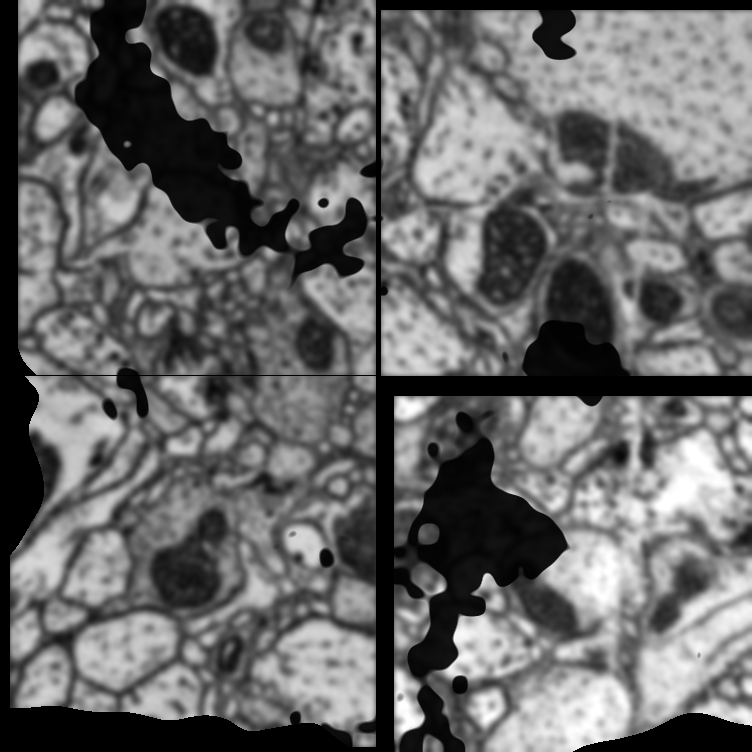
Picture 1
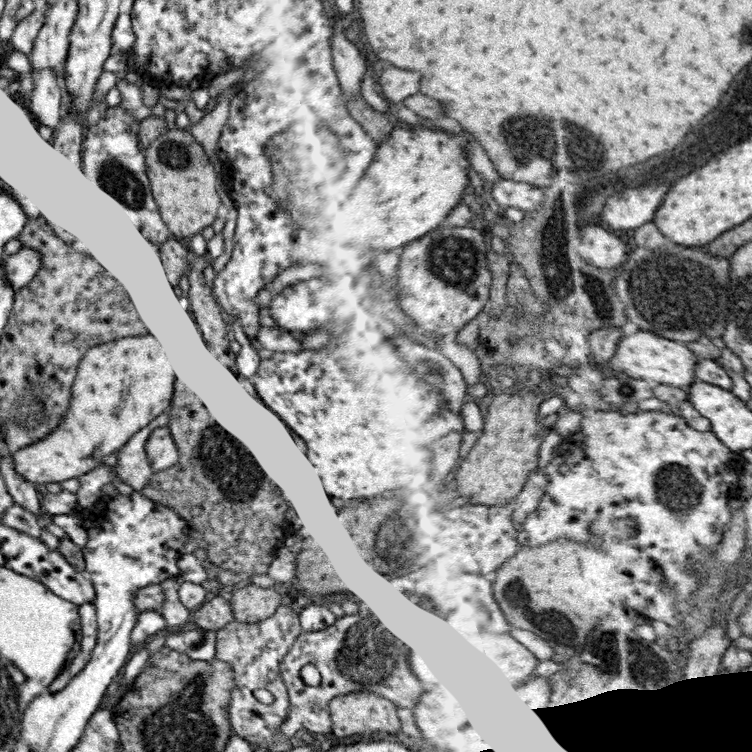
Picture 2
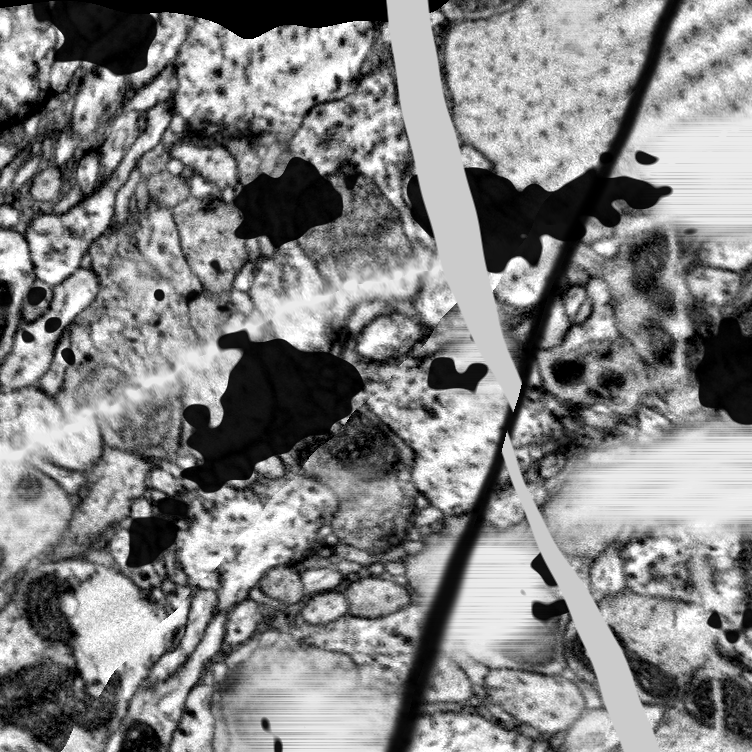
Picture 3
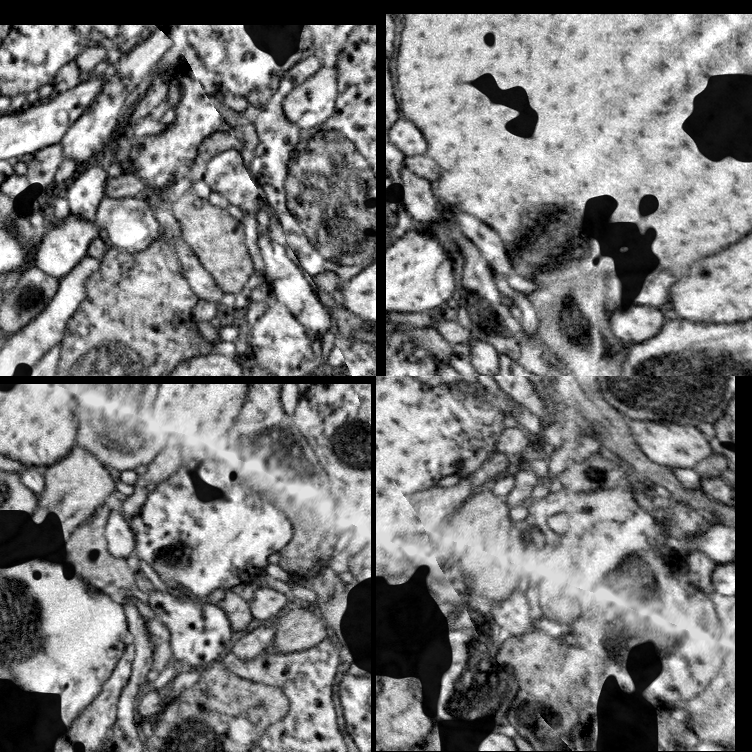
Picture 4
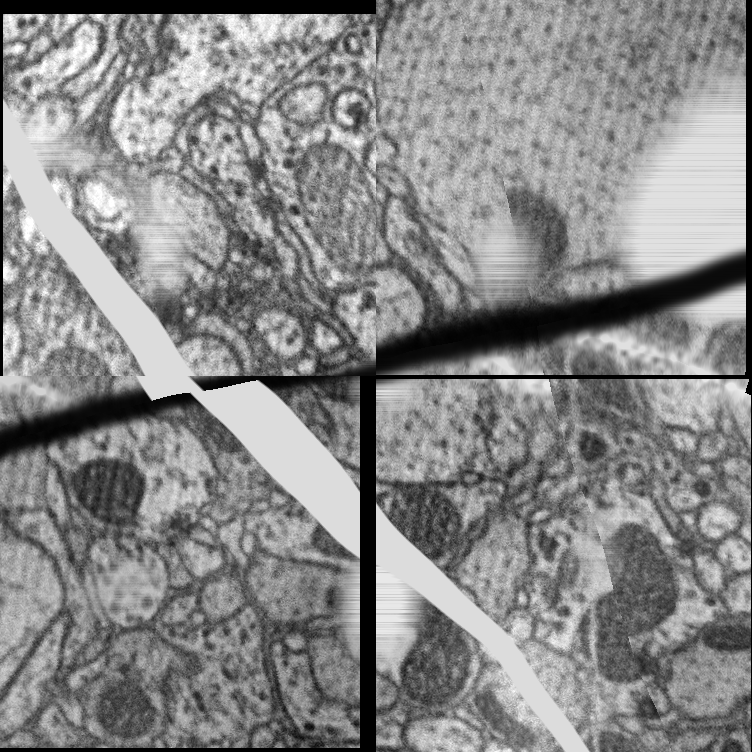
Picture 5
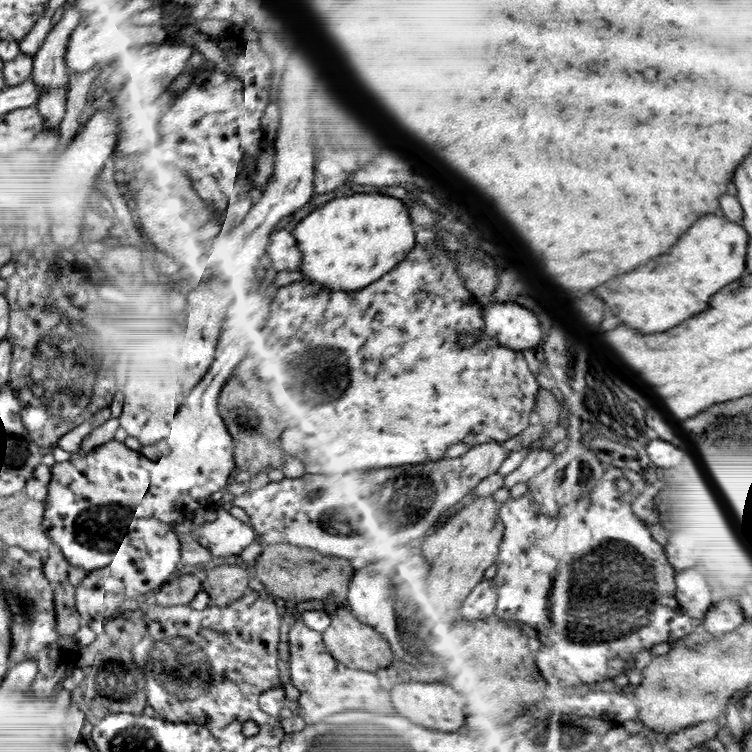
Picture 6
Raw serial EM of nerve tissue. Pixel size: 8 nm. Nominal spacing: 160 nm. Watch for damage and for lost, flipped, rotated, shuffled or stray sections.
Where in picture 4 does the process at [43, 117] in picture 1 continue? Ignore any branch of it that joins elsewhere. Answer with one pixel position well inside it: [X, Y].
[22, 351]

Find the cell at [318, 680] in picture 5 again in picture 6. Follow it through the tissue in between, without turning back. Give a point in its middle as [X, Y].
[356, 646]

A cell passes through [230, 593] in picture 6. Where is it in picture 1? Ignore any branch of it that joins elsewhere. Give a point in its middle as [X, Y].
[286, 460]

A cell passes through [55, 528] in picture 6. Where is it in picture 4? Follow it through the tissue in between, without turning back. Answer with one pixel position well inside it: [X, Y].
[201, 532]

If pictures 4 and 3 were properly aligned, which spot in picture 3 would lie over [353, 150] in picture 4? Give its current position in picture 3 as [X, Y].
[370, 180]

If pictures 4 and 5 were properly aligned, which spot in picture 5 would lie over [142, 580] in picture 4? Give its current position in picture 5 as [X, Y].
[76, 523]

